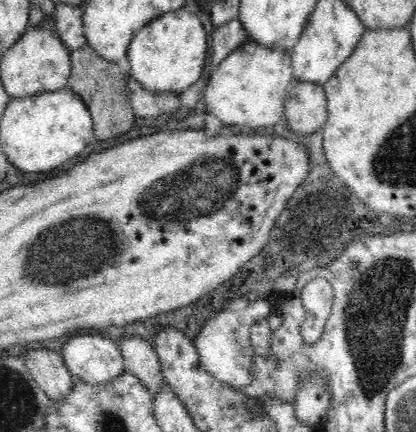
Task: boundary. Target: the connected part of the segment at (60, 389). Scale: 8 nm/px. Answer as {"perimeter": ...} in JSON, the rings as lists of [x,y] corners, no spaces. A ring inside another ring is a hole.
{"perimeter":[[[47,349],[35,351],[28,353],[24,361],[36,385],[46,393],[51,404],[68,402],[74,377],[65,366],[60,352]]]}

